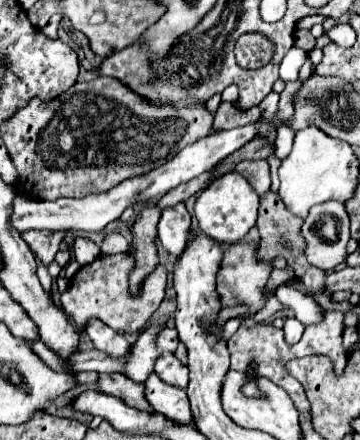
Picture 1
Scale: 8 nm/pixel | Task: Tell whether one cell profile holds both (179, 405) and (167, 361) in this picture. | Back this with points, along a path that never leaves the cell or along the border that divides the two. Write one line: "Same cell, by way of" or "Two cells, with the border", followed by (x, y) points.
Two cells, with the border (155, 373), (157, 373), (157, 376), (159, 376), (159, 378), (163, 382), (166, 382), (171, 386), (178, 386), (179, 388), (186, 389)

